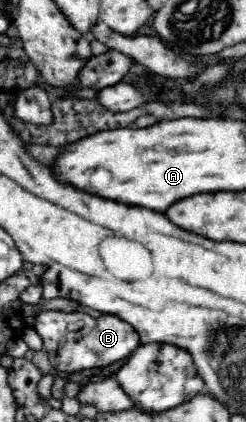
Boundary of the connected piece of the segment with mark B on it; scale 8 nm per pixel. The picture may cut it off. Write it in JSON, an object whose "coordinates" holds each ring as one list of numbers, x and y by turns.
{"coordinates":[[43,310,36,315,35,322,31,325,41,336,42,350,47,352,55,371,75,372,107,366,121,358,130,357,141,345,139,333,133,325,107,313,94,318,82,311]]}

